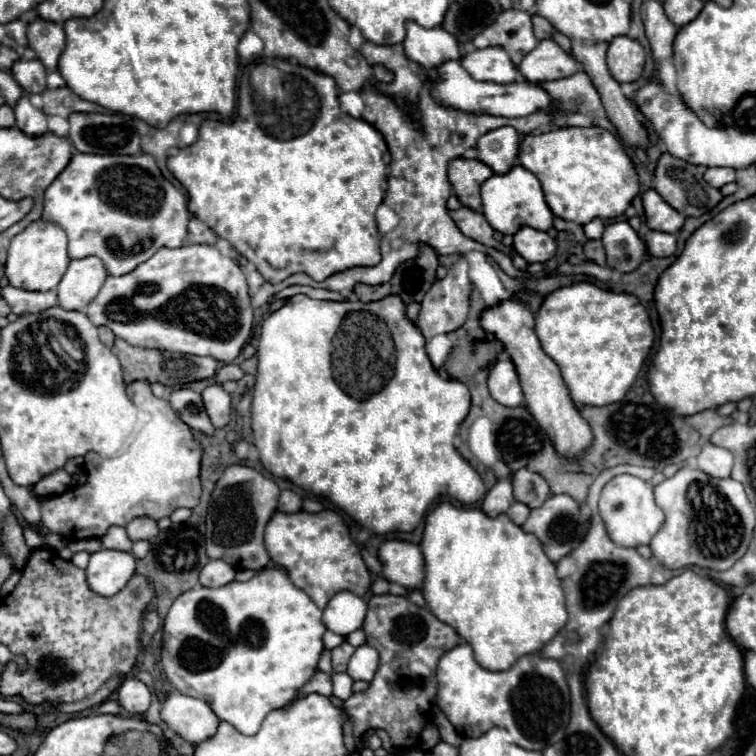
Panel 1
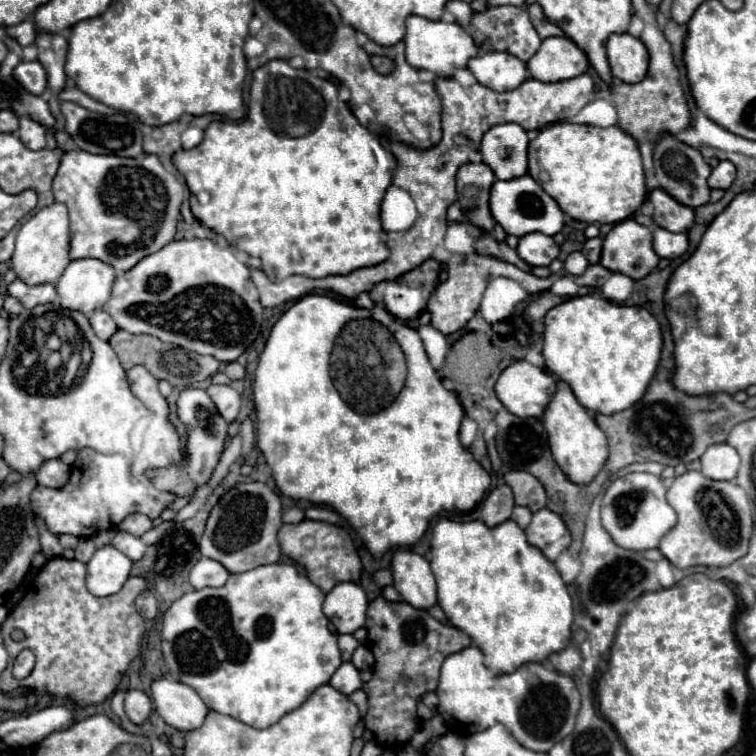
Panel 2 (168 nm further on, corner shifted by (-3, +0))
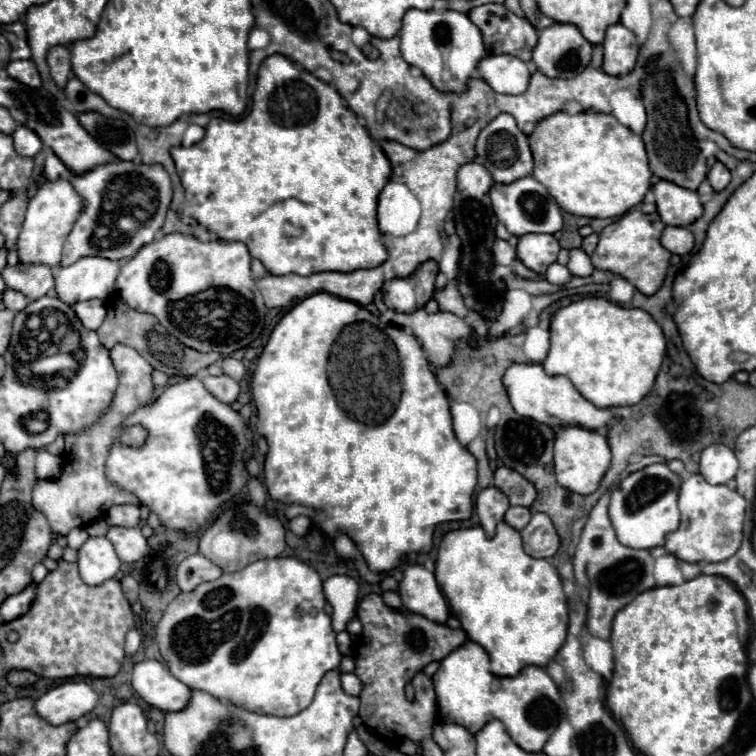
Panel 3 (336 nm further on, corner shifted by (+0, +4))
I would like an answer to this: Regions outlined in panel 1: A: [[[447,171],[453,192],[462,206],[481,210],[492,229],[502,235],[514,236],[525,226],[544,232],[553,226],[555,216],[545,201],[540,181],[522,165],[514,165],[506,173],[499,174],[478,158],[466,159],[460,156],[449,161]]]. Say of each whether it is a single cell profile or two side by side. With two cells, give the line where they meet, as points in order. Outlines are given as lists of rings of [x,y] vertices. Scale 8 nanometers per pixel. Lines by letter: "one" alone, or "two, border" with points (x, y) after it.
A: two, border (494, 174), (480, 186), (481, 209)

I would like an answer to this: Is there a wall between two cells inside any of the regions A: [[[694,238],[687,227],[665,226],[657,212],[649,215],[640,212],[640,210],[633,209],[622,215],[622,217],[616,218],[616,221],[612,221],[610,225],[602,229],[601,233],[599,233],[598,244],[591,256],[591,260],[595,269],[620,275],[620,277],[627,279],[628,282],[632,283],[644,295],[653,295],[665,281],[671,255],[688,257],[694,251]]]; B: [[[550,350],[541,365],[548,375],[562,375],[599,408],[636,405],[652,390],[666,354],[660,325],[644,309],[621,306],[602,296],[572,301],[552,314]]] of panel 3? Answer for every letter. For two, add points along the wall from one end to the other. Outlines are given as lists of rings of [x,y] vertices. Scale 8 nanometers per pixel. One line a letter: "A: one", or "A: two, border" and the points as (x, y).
A: two, border (665, 226), (659, 234), (659, 242), (671, 254)
B: one

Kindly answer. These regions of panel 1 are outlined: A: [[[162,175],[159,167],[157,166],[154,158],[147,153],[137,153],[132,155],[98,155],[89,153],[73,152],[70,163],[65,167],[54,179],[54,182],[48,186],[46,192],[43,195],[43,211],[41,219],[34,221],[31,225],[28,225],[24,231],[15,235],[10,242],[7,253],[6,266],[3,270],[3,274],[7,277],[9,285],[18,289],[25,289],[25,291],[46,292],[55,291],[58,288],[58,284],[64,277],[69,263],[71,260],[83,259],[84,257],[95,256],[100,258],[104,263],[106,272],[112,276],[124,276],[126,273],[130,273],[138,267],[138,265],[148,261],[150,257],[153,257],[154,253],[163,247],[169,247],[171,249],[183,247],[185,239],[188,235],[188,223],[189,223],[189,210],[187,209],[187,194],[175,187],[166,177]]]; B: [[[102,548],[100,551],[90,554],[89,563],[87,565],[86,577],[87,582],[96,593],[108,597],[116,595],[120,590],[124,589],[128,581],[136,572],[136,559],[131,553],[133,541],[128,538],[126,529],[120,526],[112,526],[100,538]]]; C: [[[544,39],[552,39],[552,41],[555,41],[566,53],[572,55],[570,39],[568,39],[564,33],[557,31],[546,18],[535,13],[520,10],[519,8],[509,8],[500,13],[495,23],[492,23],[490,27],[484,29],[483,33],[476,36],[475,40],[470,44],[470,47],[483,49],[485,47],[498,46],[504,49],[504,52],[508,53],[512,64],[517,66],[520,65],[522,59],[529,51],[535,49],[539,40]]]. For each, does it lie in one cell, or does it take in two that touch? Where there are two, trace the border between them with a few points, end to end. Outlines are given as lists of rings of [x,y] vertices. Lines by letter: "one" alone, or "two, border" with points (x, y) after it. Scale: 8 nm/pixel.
A: two, border (41, 219), (57, 224), (63, 230), (66, 236), (67, 255), (71, 259)
B: two, border (102, 547), (116, 550), (130, 552)
C: two, border (532, 13), (530, 20), (533, 35), (538, 40)

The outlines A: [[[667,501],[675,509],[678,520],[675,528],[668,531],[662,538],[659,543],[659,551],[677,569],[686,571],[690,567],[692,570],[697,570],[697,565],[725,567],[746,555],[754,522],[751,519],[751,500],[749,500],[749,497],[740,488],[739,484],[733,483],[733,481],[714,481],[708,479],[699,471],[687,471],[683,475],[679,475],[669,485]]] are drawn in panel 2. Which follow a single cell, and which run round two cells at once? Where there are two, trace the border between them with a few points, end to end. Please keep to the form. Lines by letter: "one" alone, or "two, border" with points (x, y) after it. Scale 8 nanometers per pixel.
A: one

